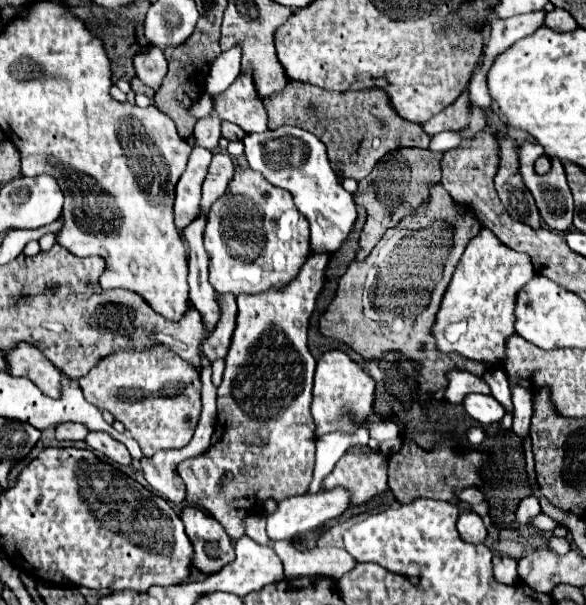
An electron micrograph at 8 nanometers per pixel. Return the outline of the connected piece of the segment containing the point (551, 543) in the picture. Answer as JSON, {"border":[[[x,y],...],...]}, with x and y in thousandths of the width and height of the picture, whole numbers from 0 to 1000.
{"border":[[[940,886],[933,893],[933,906],[944,909],[944,912],[954,912],[954,916],[968,916],[971,912],[971,896],[964,889],[951,889],[951,886]]]}

